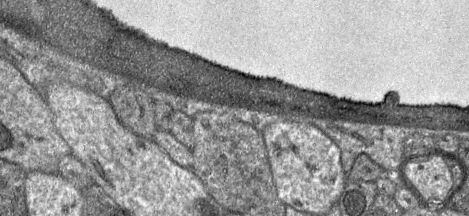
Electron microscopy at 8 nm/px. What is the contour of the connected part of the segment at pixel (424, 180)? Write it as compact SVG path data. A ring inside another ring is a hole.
M438 156L409 163L405 173L421 195L428 199L444 198L453 184L449 168Z

